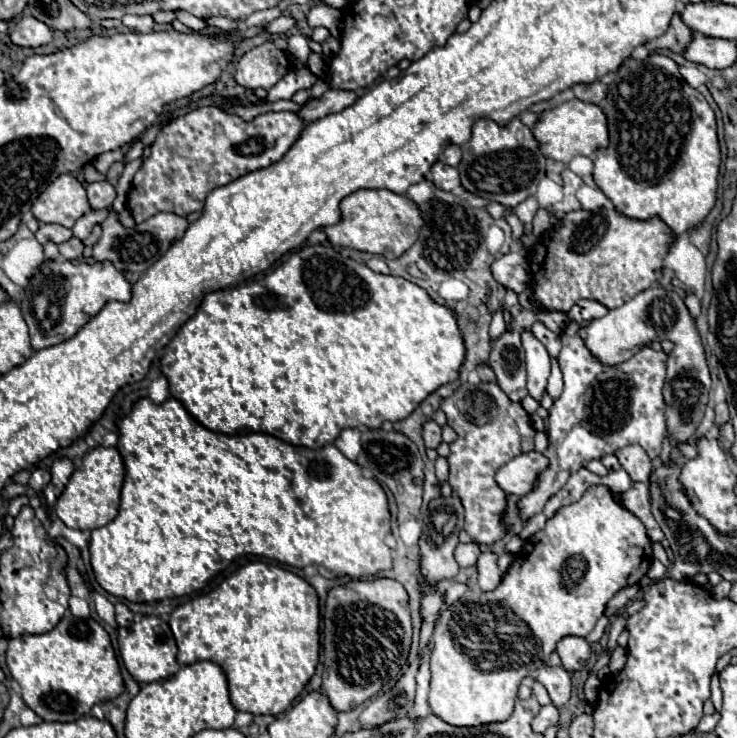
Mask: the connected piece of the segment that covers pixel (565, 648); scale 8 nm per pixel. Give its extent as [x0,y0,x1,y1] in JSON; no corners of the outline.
[557,636,591,672]

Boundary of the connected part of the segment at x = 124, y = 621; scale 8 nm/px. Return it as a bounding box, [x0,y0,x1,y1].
[115,604,133,626]

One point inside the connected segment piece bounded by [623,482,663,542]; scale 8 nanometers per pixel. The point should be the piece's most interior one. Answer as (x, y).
(636, 498)

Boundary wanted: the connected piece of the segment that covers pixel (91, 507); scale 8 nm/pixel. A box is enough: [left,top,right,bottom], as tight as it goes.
[55,446,125,530]

